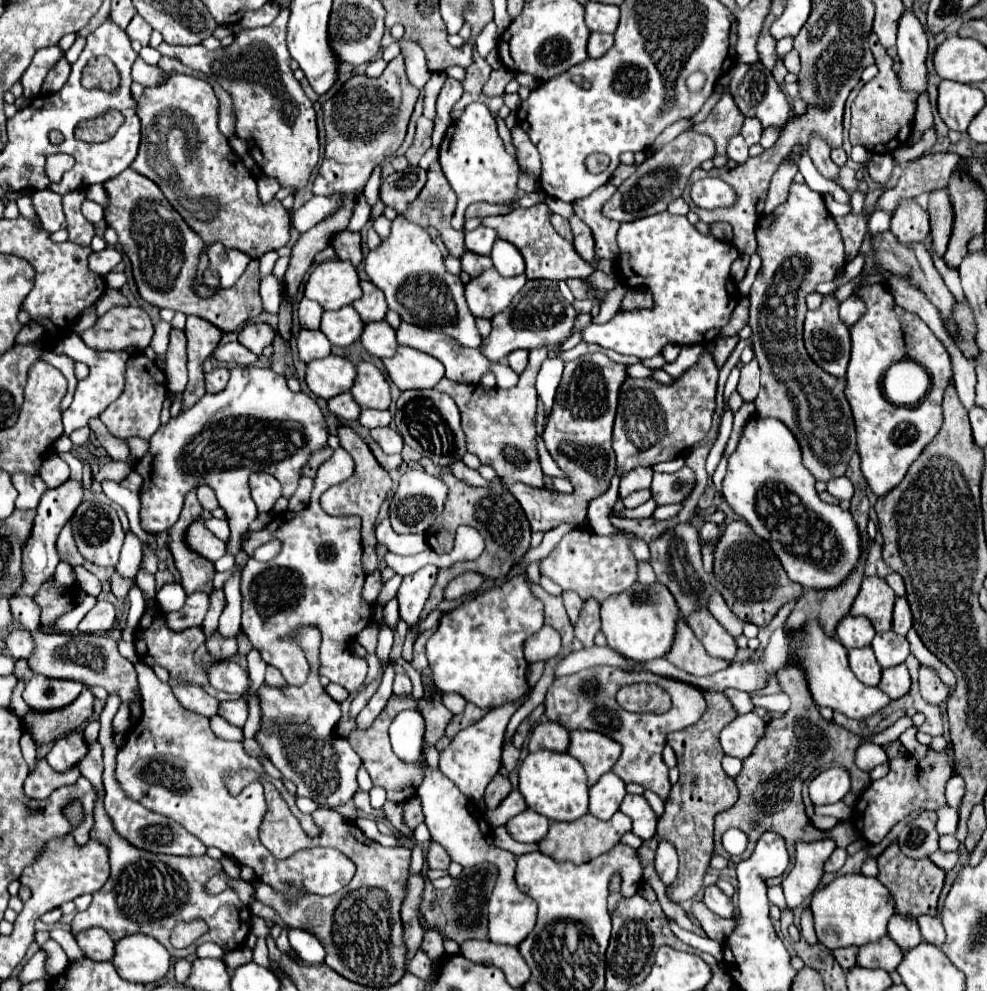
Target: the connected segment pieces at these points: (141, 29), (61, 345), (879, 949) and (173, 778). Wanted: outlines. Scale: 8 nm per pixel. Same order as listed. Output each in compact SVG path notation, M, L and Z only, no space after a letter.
M135 14L133 16L133 20L129 22L129 26L125 28L125 32L127 32L127 36L131 38L131 40L139 40L143 46L147 46L149 44L149 34L151 34L151 26L139 16L139 14Z
M73 332L59 338L53 344L53 352L69 354L73 360L85 362L89 366L89 370L91 370L89 376L77 384L73 404L63 412L65 434L71 434L73 430L77 430L81 426L87 426L89 418L99 416L99 412L103 412L111 402L115 402L123 394L123 388L125 388L125 364L129 360L129 354L127 352L99 352L99 350L93 350L79 338L79 334L73 334Z
M887 936L881 938L881 942L873 942L869 946L861 946L857 954L857 964L863 968L881 968L887 972L893 972L903 958L901 948L895 946L895 942Z
M137 662L135 670L143 694L141 708L151 712L143 712L141 720L129 732L125 746L117 752L115 774L123 790L145 808L181 822L207 848L215 846L239 864L251 866L261 882L269 884L275 892L281 892L287 902L295 902L301 896L301 878L297 878L297 870L289 866L289 858L277 860L259 842L259 826L267 812L263 786L253 782L233 798L221 780L223 772L241 768L251 768L265 776L267 772L265 768L261 770L261 762L247 756L241 742L229 742L213 734L207 716L181 714L181 706L177 706L171 686L161 682L147 664Z

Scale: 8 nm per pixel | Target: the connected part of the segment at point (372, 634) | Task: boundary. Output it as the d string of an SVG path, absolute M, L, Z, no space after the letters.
M369 624L365 630L361 630L361 632L355 636L355 640L357 640L363 648L367 648L369 654L375 654L377 634L379 634L379 626L377 626L377 624Z

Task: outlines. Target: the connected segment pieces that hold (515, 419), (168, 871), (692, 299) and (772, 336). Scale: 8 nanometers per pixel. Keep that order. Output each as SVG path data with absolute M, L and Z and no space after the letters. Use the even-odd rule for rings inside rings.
M543 346L529 350L529 364L519 376L519 384L509 390L491 388L483 390L479 384L457 384L443 378L435 390L447 392L461 410L461 424L467 436L469 452L479 456L481 464L489 464L495 468L497 476L503 480L515 480L529 484L533 488L545 488L545 474L539 464L537 444L535 444L535 410L537 410L537 392L535 378L537 372L551 350L559 350L557 346Z
M99 742L89 744L89 754L85 760L79 764L81 776L85 776L95 792L95 808L93 808L93 818L95 824L91 828L91 838L99 840L107 850L109 850L109 864L111 864L111 876L109 880L93 894L93 902L85 912L77 912L73 922L71 922L71 934L77 936L79 932L99 926L109 932L113 940L121 940L129 934L147 934L159 940L169 954L193 954L195 944L177 950L169 942L169 934L177 922L191 922L191 920L205 920L209 926L209 932L201 938L203 942L215 942L221 946L225 952L231 952L239 948L249 930L251 930L251 912L249 906L245 906L235 890L225 890L217 896L211 896L203 890L205 882L223 872L223 866L219 860L211 860L209 856L197 856L197 858L181 858L181 856L165 856L165 854L153 854L147 850L141 850L133 844L129 844L125 838L121 838L109 818L109 814L103 808L103 782L101 782L101 772L103 772L103 746Z
M669 212L645 216L633 222L621 222L617 232L621 256L617 258L617 276L627 262L643 286L653 294L653 310L632 310L615 314L607 324L591 324L581 332L581 340L619 354L637 358L653 358L669 342L707 344L713 342L719 330L729 322L737 302L739 290L731 280L729 268L737 260L731 242L723 242L713 234L705 236L695 230L685 218ZM653 238L653 244L649 240Z
M793 184L789 200L761 218L757 254L763 266L747 294L753 352L761 368L761 392L755 400L757 416L781 420L797 438L805 468L811 470L815 480L827 482L845 474L857 446L851 408L843 392L845 380L819 368L803 346L805 296L819 282L833 280L845 262L843 238L825 210L823 196L807 184Z

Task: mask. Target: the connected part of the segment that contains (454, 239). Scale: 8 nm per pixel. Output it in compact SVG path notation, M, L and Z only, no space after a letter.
M433 162L429 168L429 178L425 188L421 190L421 194L409 204L409 208L405 210L405 218L413 224L419 226L433 226L441 232L441 240L447 246L447 250L461 258L465 246L463 246L463 232L453 230L451 226L451 216L455 212L455 204L457 204L457 196L451 188L451 184L447 182L439 162Z

